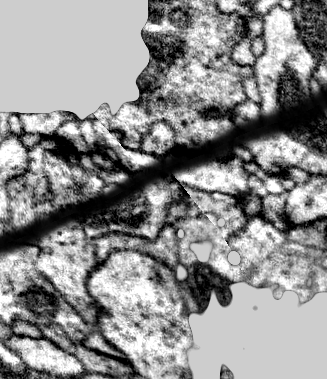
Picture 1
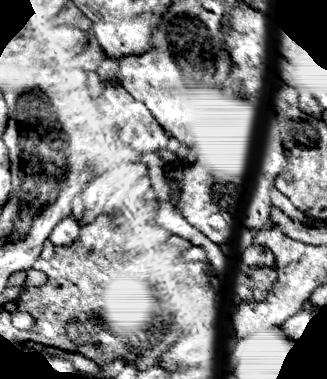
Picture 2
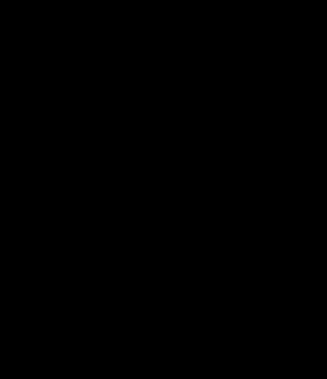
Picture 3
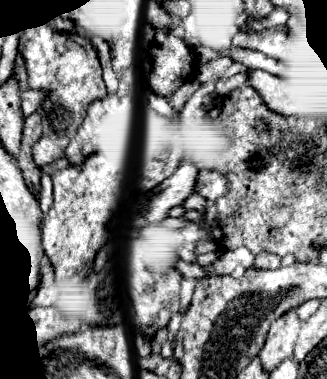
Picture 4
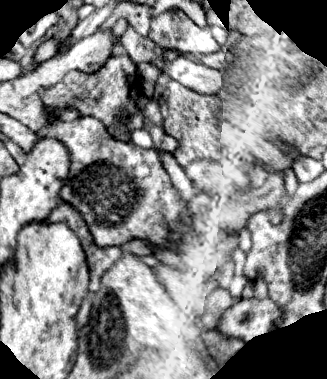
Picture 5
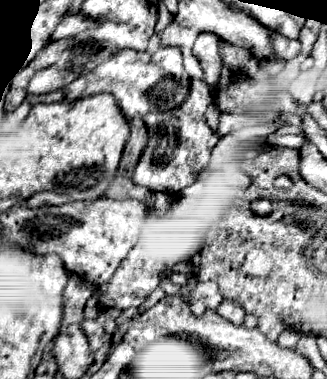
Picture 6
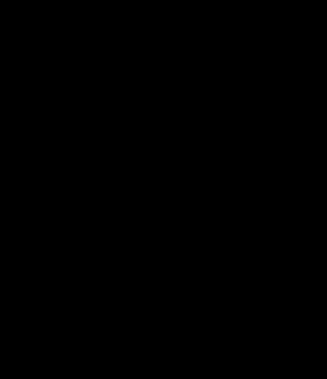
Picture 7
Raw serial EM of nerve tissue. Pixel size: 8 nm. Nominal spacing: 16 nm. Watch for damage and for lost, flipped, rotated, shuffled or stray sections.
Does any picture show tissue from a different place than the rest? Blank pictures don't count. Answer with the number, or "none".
none

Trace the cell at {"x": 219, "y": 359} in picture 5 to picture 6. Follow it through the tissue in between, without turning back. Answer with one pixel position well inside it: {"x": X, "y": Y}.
{"x": 47, "y": 365}

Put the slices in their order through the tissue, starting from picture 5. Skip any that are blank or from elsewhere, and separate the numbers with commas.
5, 1, 2, 4, 6

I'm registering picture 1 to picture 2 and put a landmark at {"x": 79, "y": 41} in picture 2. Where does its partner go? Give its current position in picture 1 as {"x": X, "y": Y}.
{"x": 290, "y": 215}

